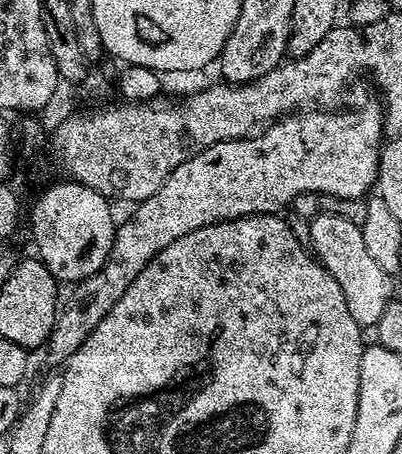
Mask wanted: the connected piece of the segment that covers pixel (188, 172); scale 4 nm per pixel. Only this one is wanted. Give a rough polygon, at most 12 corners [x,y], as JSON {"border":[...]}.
{"border":[[302,110],[180,162],[61,301],[57,366],[176,238],[363,199],[384,112]]}

